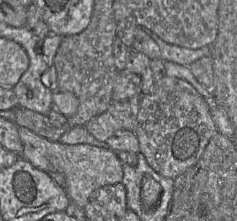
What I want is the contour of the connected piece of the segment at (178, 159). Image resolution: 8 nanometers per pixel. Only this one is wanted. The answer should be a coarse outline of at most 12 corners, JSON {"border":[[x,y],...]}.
{"border":[[187,81],[141,95],[134,133],[148,165],[176,178],[217,132]]}

